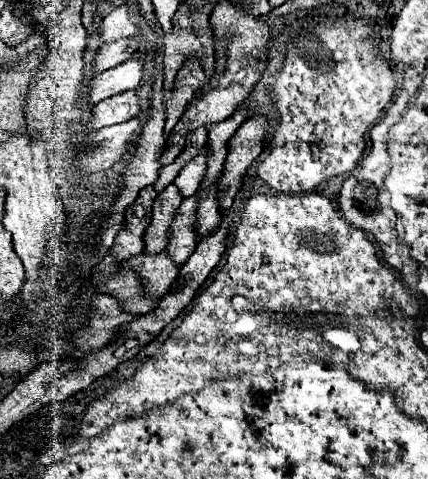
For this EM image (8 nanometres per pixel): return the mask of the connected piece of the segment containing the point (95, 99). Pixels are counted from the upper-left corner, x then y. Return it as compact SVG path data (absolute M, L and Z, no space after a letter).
M128 60L94 76L88 86L88 104L98 104L100 100L106 100L110 96L134 90L140 84L142 70L144 66L140 60Z

